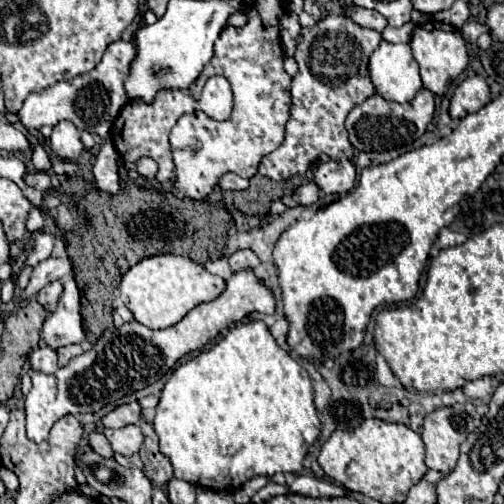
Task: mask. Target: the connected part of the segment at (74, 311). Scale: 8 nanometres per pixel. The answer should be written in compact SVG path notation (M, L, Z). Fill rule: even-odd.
M73 276L63 278L63 294L55 312L51 312L41 328L41 338L51 348L79 344L85 340L81 322L81 294Z

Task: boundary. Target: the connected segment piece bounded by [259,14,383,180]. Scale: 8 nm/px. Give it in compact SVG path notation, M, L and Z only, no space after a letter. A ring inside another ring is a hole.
M337 14L325 16L313 28L301 28L295 52L299 72L291 84L291 118L287 122L283 144L261 160L261 176L287 180L293 174L307 174L309 164L319 154L327 154L333 160L353 160L353 146L347 136L345 118L351 108L375 94L369 76L369 56L377 50L381 40L379 32L363 28L351 18ZM325 26L331 26L331 36Z

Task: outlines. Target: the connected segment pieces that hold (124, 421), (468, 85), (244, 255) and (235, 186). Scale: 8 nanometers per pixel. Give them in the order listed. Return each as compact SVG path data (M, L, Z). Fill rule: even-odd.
M131 402L131 404L119 406L113 412L109 412L103 418L103 426L105 428L123 428L129 424L139 424L139 420L141 420L141 406L139 406L139 402Z
M477 74L469 76L455 88L449 114L451 118L465 118L467 114L479 112L485 104L489 104L489 100L489 84L485 82L485 78Z
M239 250L229 258L231 272L241 272L241 270L255 270L259 266L259 258L251 250Z
M227 172L227 174L221 176L221 180L219 180L219 188L221 188L223 192L227 192L227 190L247 190L247 188L249 188L249 180L239 178L237 174Z

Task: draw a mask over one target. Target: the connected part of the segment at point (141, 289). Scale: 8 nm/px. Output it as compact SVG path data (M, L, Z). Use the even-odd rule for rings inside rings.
M159 254L145 258L123 276L119 294L125 306L133 312L135 320L151 330L161 330L175 326L189 310L203 302L211 302L225 290L225 280L211 274L205 266L193 262L191 258L175 254Z

